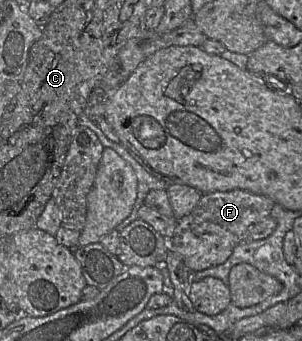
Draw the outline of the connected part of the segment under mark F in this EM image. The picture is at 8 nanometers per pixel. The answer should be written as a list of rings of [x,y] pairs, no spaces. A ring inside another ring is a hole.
[[[239,189],[203,194],[194,210],[178,219],[174,235],[168,239],[169,249],[180,254],[184,263],[192,272],[222,264],[230,257],[234,248],[246,239],[249,227],[269,216],[274,205],[274,201],[266,196]]]

